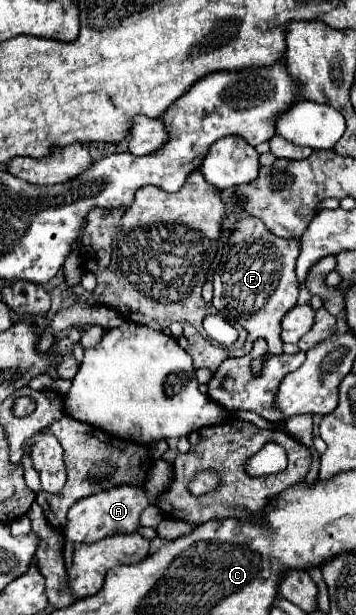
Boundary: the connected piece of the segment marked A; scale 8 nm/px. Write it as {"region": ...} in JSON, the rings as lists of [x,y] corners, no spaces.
{"region":[[[118,485],[110,491],[94,493],[76,501],[76,505],[72,505],[68,511],[68,521],[62,529],[62,535],[70,543],[96,543],[116,533],[136,533],[140,529],[140,515],[146,507],[150,507],[150,503],[144,489],[136,485]]]}

